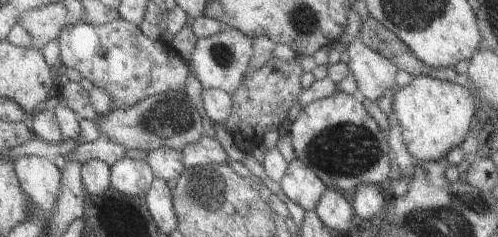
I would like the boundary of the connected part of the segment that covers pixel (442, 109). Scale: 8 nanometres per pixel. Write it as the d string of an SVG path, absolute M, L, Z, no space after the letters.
M416 74L406 86L398 86L392 110L402 129L402 140L414 161L436 161L461 146L477 113L474 96L460 84Z

